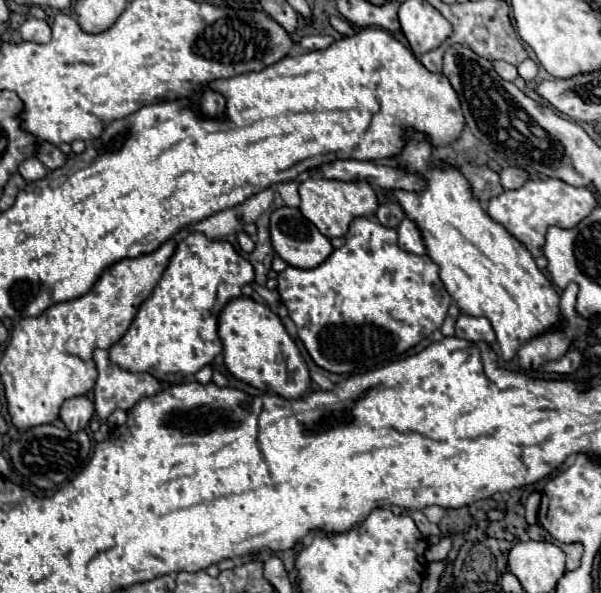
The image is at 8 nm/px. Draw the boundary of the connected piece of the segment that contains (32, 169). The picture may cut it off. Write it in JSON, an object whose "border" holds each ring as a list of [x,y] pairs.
{"border":[[[31,157],[31,159],[25,159],[25,163],[21,163],[19,173],[23,175],[25,181],[31,183],[31,181],[39,181],[39,179],[43,179],[43,177],[47,175],[47,169],[39,163],[39,159]]]}

